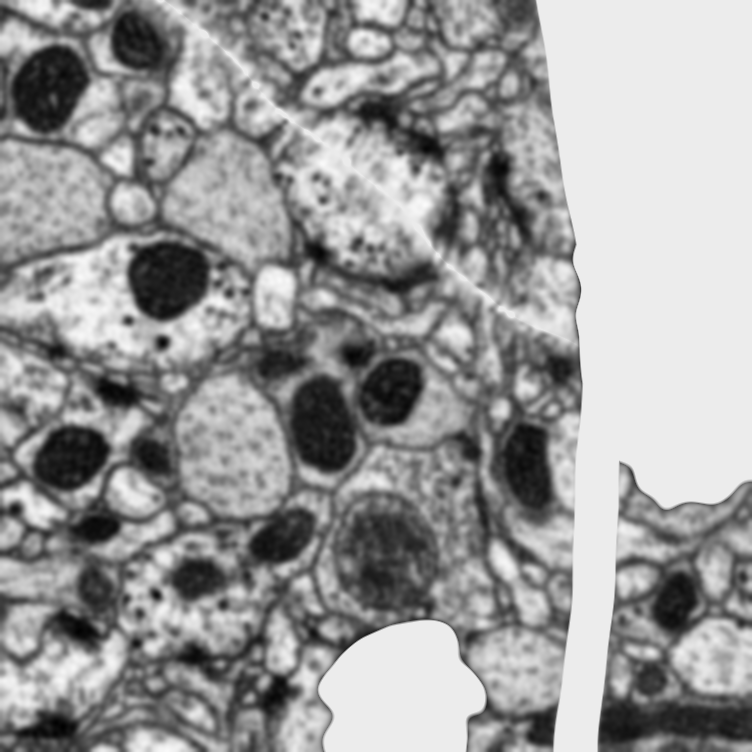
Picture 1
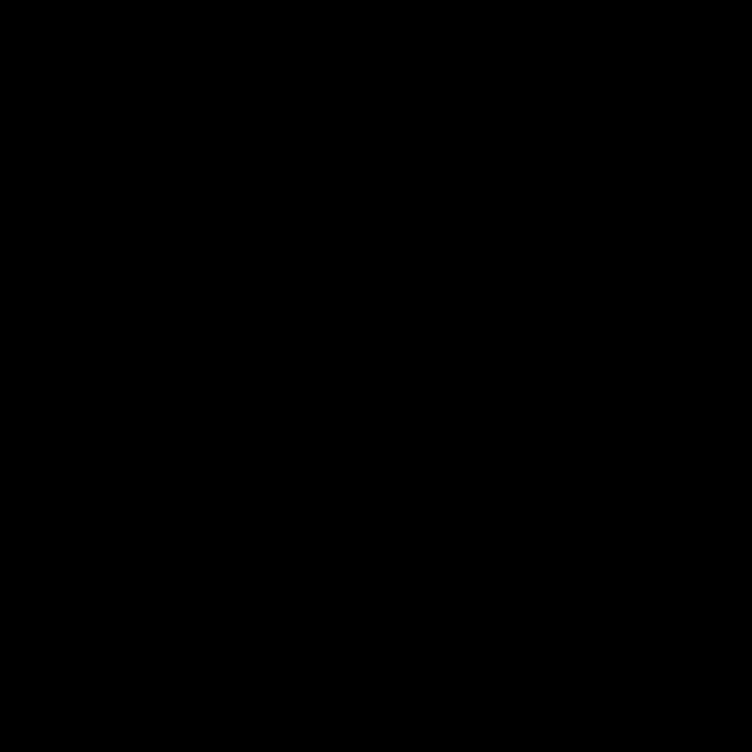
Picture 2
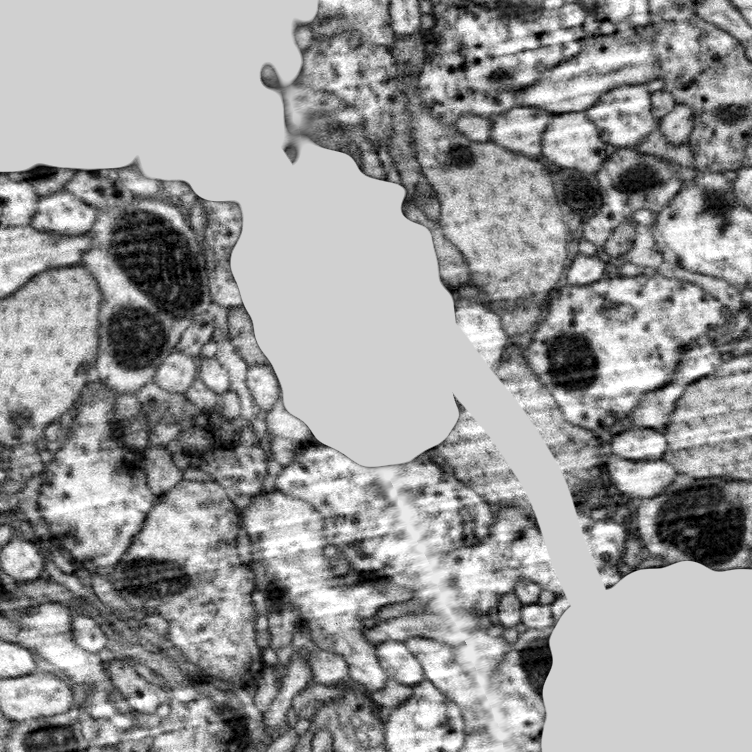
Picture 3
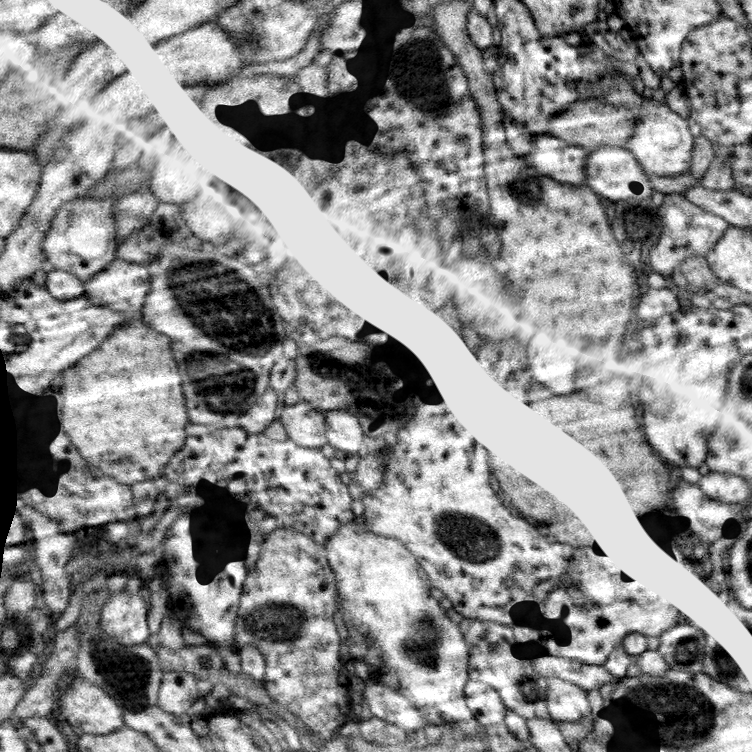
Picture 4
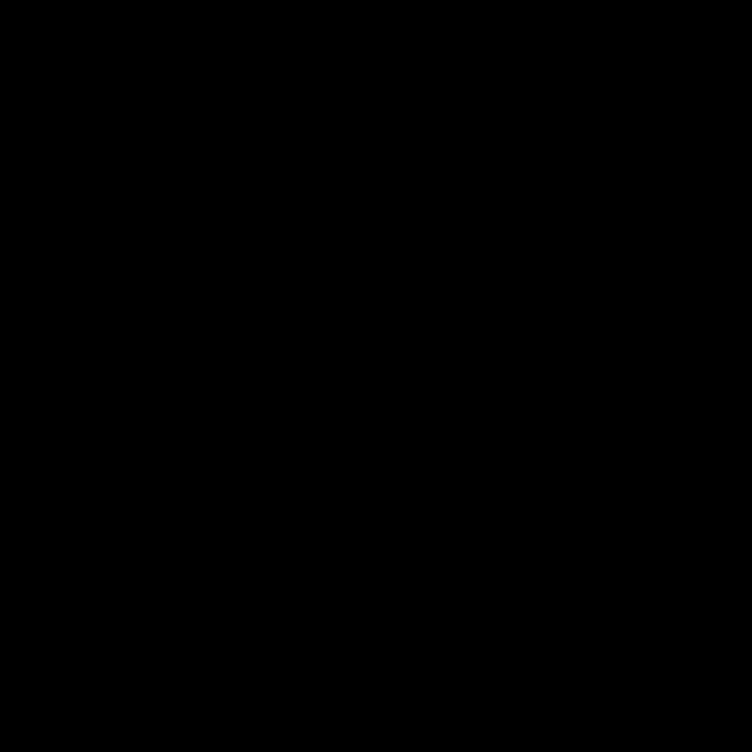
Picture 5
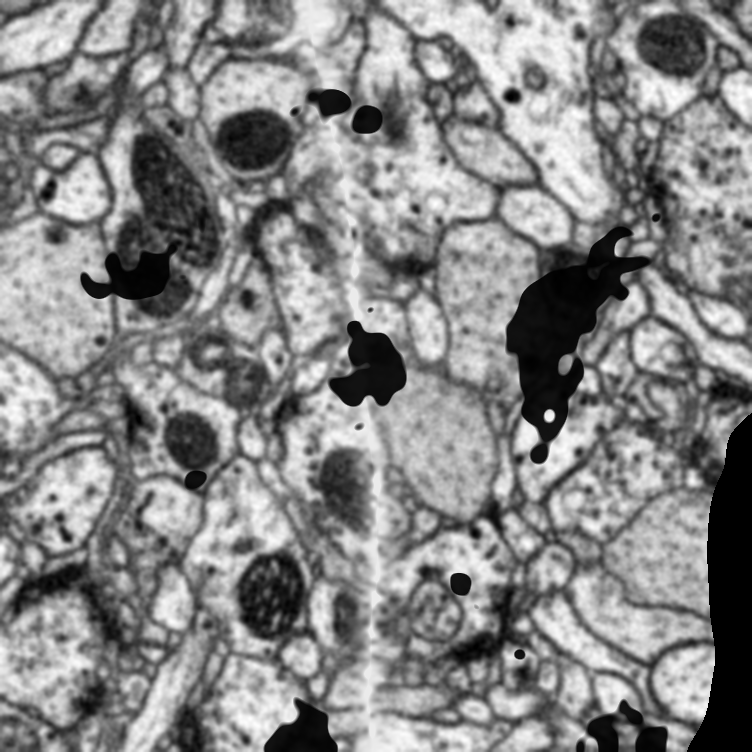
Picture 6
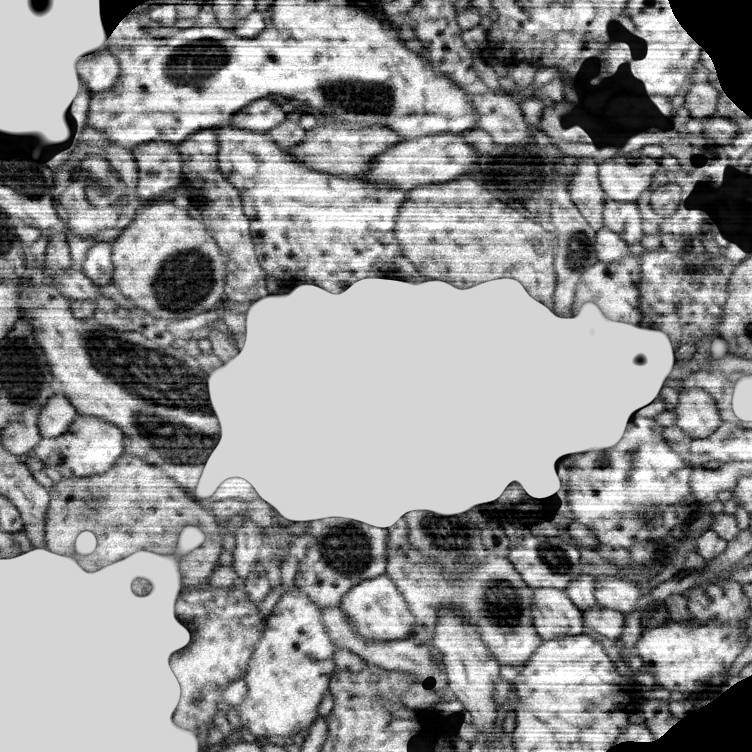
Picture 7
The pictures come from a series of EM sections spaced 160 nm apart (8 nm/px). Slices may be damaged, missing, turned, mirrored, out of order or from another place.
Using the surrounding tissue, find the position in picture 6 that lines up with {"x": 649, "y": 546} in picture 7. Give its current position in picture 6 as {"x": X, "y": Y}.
{"x": 415, "y": 635}

